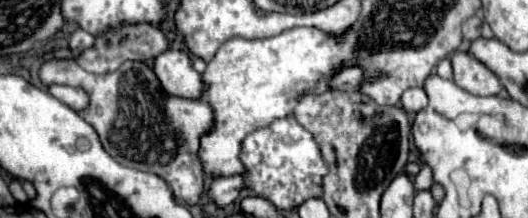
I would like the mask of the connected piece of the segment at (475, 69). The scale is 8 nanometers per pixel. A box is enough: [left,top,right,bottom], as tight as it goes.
[451,53,501,95]

